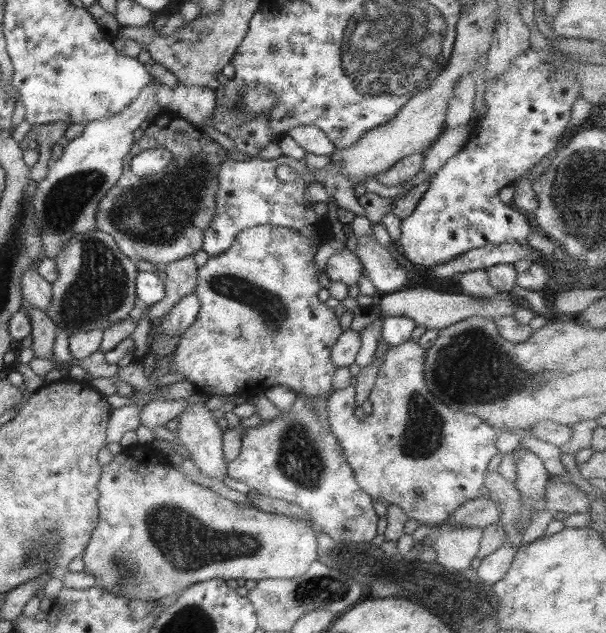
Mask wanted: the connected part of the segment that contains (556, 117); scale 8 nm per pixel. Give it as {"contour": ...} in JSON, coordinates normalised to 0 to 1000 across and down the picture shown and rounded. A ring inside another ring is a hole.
{"contour":[[[868,76],[861,87],[851,88],[845,101],[818,123],[802,133],[799,144],[799,166],[804,177],[797,188],[782,201],[782,210],[774,215],[767,231],[756,243],[743,248],[729,265],[706,284],[705,300],[696,306],[683,333],[660,351],[660,376],[653,390],[660,401],[670,406],[680,419],[693,427],[710,425],[752,408],[776,393],[795,392],[799,387],[822,389],[827,385],[850,385],[865,392],[870,387],[871,370],[883,365],[876,346],[865,338],[828,321],[823,313],[825,297],[842,286],[858,283],[891,253],[903,246],[924,221],[927,210],[941,191],[941,167],[959,155],[957,136],[947,117],[921,117],[911,111],[911,96],[931,93],[937,103],[962,103],[947,85],[932,79],[919,79],[908,88],[901,79]]]}

